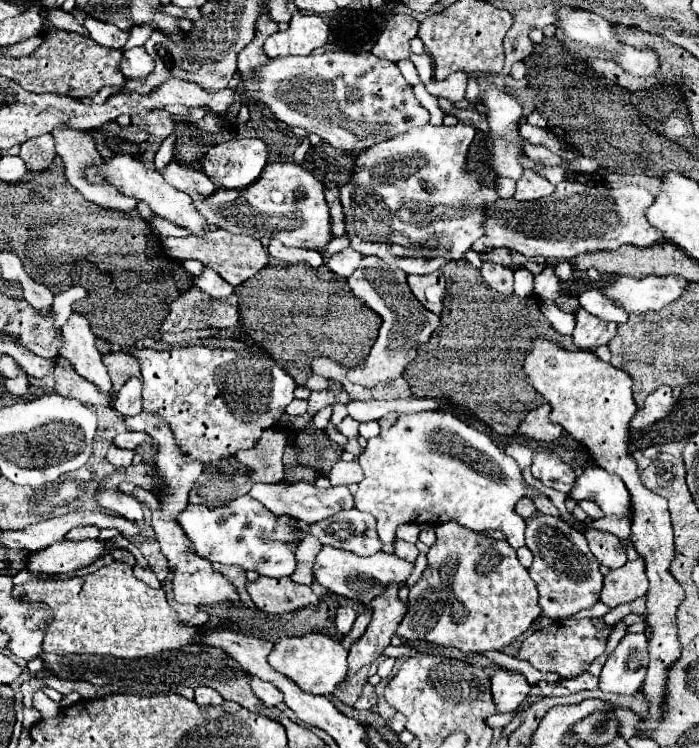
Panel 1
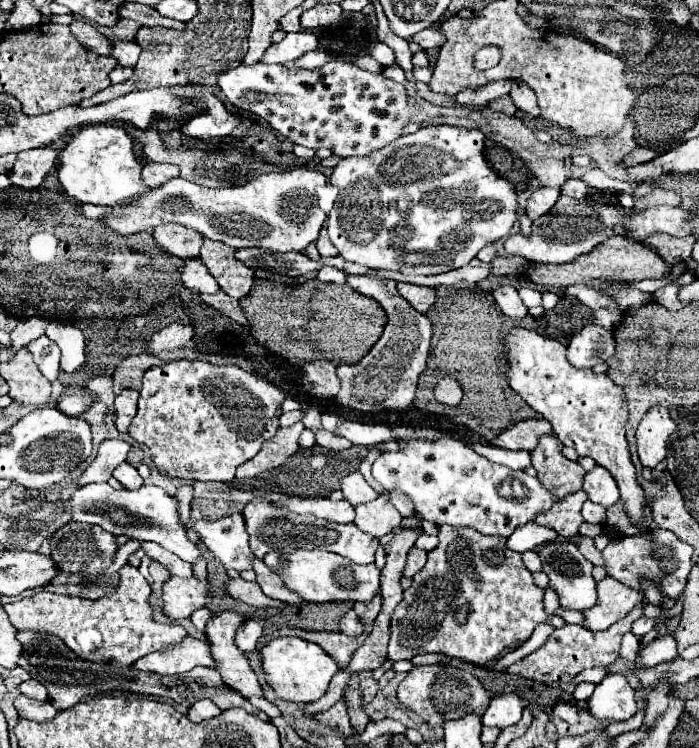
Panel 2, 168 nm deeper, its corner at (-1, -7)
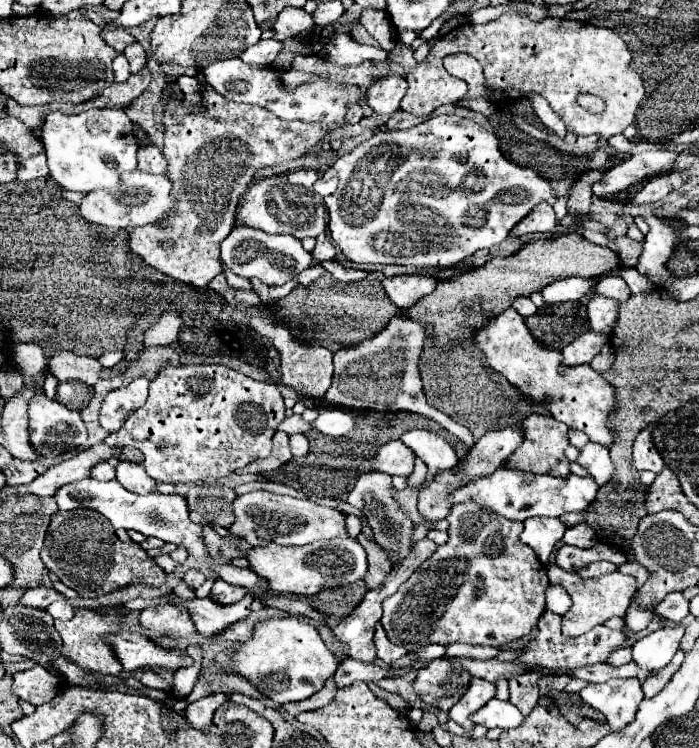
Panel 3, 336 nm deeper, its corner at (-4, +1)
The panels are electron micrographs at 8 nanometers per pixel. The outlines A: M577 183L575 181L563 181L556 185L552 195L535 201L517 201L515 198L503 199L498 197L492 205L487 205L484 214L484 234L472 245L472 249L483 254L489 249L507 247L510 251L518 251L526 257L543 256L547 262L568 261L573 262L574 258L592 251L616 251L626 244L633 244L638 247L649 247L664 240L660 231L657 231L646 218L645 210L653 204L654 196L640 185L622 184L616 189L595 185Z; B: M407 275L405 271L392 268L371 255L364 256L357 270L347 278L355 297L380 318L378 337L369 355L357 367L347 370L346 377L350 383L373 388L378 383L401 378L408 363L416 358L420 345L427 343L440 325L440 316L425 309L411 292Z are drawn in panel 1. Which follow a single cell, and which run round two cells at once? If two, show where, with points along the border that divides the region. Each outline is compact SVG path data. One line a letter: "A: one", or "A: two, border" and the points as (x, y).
A: one
B: one

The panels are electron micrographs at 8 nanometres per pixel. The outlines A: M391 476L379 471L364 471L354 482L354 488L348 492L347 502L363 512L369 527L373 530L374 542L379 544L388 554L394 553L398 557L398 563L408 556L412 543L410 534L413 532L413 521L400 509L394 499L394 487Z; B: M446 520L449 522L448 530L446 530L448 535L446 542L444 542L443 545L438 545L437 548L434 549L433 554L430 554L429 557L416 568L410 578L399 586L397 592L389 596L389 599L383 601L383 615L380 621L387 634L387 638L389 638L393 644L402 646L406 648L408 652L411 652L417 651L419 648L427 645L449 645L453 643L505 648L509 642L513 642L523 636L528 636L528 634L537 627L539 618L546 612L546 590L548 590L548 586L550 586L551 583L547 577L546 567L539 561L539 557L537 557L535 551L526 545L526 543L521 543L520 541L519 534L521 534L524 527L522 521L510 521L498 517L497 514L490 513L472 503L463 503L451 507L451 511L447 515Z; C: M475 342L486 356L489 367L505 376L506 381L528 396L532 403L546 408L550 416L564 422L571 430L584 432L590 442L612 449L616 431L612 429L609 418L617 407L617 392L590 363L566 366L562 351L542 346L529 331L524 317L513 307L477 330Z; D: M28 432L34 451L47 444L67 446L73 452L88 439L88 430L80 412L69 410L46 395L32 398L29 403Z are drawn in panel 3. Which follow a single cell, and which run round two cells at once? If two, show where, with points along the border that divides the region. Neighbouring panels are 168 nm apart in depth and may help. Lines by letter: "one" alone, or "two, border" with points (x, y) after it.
A: one
B: one
C: one
D: one

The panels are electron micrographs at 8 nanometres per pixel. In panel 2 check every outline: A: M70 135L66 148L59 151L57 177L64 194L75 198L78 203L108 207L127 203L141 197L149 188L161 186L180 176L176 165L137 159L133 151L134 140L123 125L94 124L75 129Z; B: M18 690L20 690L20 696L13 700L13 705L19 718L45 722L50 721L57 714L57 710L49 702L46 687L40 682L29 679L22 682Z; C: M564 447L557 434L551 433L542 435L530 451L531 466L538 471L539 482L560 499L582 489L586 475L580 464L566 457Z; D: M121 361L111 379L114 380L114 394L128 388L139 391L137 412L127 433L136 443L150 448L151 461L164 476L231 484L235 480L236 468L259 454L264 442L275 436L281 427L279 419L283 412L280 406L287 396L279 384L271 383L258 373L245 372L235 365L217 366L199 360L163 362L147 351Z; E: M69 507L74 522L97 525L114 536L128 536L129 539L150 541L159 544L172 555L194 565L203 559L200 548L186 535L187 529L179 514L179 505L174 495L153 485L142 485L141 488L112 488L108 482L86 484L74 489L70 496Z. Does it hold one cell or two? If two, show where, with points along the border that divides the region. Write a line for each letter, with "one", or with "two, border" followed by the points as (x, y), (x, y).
A: two, border (144, 162), (140, 177), (149, 187)
B: two, border (20, 695), (34, 699), (48, 701)
C: one
D: two, border (163, 363), (150, 367), (143, 374), (139, 391)
E: one

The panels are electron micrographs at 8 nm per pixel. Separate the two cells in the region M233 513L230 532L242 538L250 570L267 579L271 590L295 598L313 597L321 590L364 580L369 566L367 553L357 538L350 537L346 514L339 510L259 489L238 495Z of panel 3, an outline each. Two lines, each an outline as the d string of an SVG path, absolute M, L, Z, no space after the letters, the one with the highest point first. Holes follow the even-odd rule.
M255 490L238 495L233 501L234 522L230 532L234 537L242 538L243 544L250 547L265 547L271 543L285 546L302 546L317 541L328 541L335 538L350 537L347 532L346 514L335 508L320 506L308 499L291 498Z
M354 537L317 541L302 546L285 546L277 543L265 547L245 548L244 558L250 562L250 570L268 580L270 589L295 598L313 597L321 590L348 586L364 580L368 570L367 553Z

